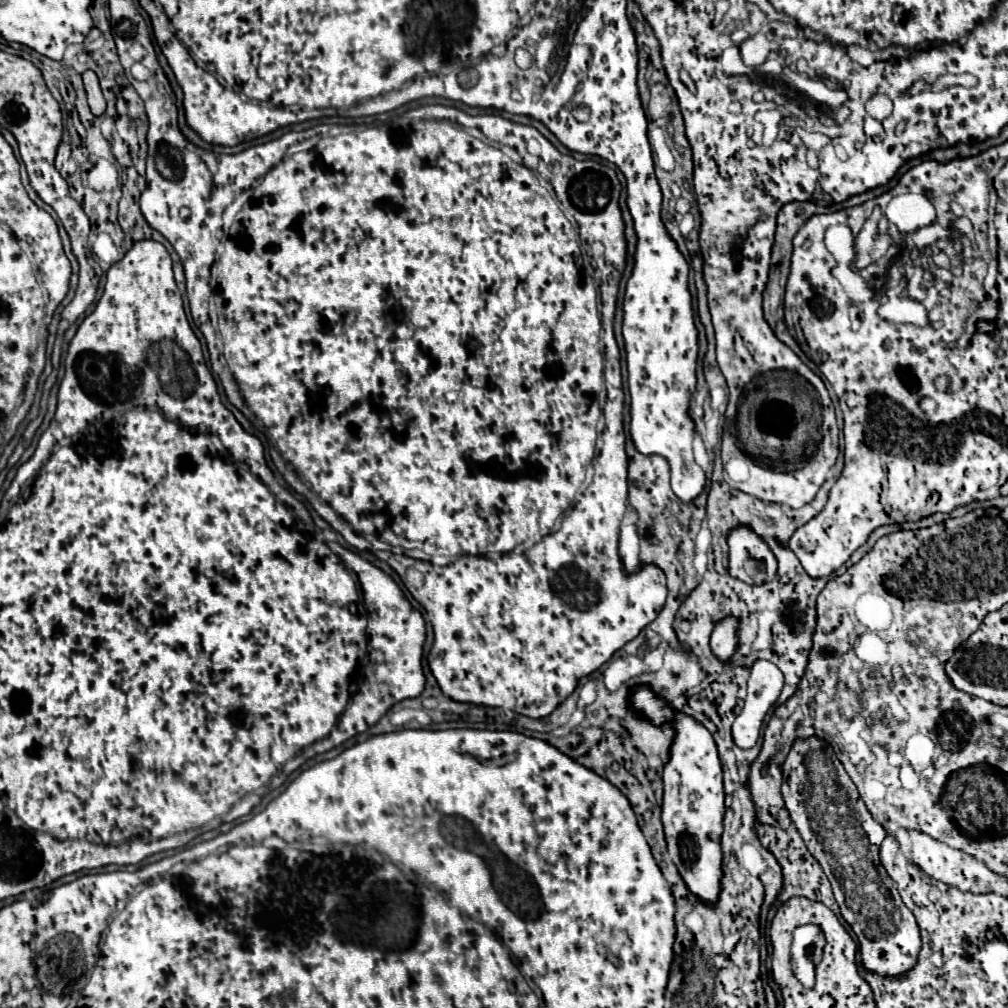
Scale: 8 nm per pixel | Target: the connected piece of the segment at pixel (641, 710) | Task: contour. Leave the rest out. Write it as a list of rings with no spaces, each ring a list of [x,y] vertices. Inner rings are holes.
[[[636,685],[630,691],[632,709],[652,725],[670,723],[676,731],[670,745],[670,759],[664,765],[664,799],[662,799],[662,823],[668,843],[668,853],[678,867],[688,889],[704,901],[716,903],[720,893],[720,835],[724,819],[724,789],[722,767],[718,759],[716,743],[710,731],[694,717],[674,711],[664,699],[660,699],[648,685]]]

